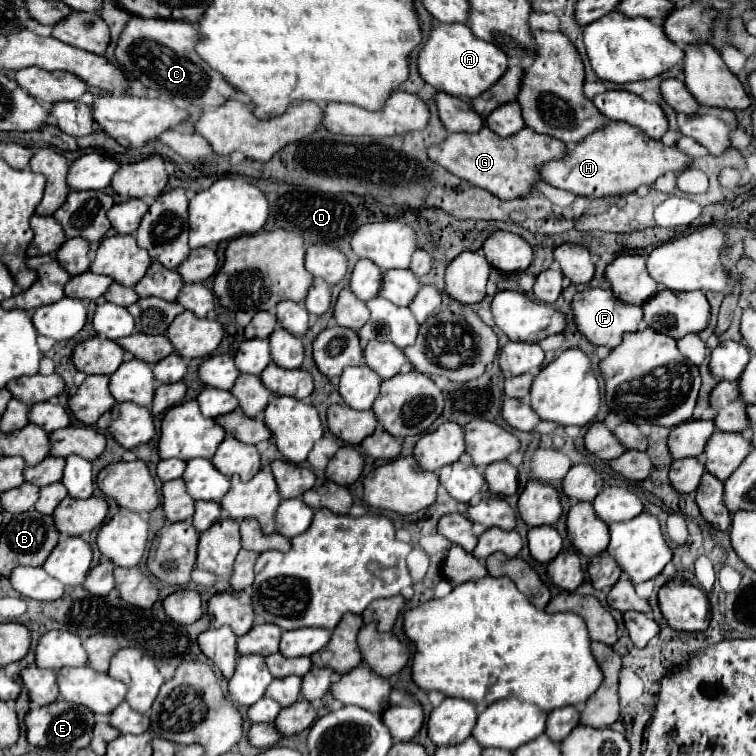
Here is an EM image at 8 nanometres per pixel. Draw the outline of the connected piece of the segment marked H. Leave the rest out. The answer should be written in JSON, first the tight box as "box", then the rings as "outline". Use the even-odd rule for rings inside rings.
{"box":[541,121,693,197],"outline":[[[609,121],[603,131],[591,133],[585,141],[571,145],[569,155],[561,161],[549,161],[541,167],[545,183],[567,189],[581,197],[611,197],[637,191],[637,187],[651,187],[657,177],[665,173],[679,173],[691,167],[693,157],[683,153],[677,145],[663,145],[657,139],[649,139],[639,127],[629,123]]]}

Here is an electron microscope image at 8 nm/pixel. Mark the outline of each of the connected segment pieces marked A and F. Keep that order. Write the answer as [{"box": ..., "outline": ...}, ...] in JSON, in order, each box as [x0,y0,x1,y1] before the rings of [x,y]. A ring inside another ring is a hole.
[{"box":[417,21,507,101],"outline":[[[433,21],[433,31],[419,53],[417,65],[425,83],[433,85],[441,93],[449,93],[463,99],[467,97],[469,101],[493,87],[497,79],[501,79],[501,75],[507,71],[507,55],[493,43],[477,39],[465,23],[447,25]]]},{"box":[571,289,643,349],"outline":[[[583,289],[577,291],[573,301],[571,301],[571,309],[573,309],[573,319],[577,325],[577,331],[587,337],[589,343],[593,345],[605,345],[609,349],[617,347],[623,339],[623,333],[631,333],[637,331],[639,321],[643,319],[643,311],[639,305],[629,305],[619,301],[613,291],[609,289]]]}]

